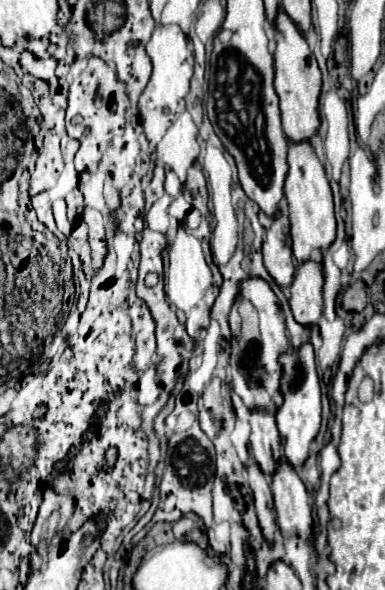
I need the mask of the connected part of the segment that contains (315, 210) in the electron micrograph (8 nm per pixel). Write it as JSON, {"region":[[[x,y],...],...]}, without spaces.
{"region":[[[291,143],[289,145],[289,173],[285,179],[285,197],[289,205],[293,255],[297,263],[305,263],[311,251],[325,251],[335,241],[335,215],[331,187],[325,177],[325,169],[317,159],[311,143]]]}

